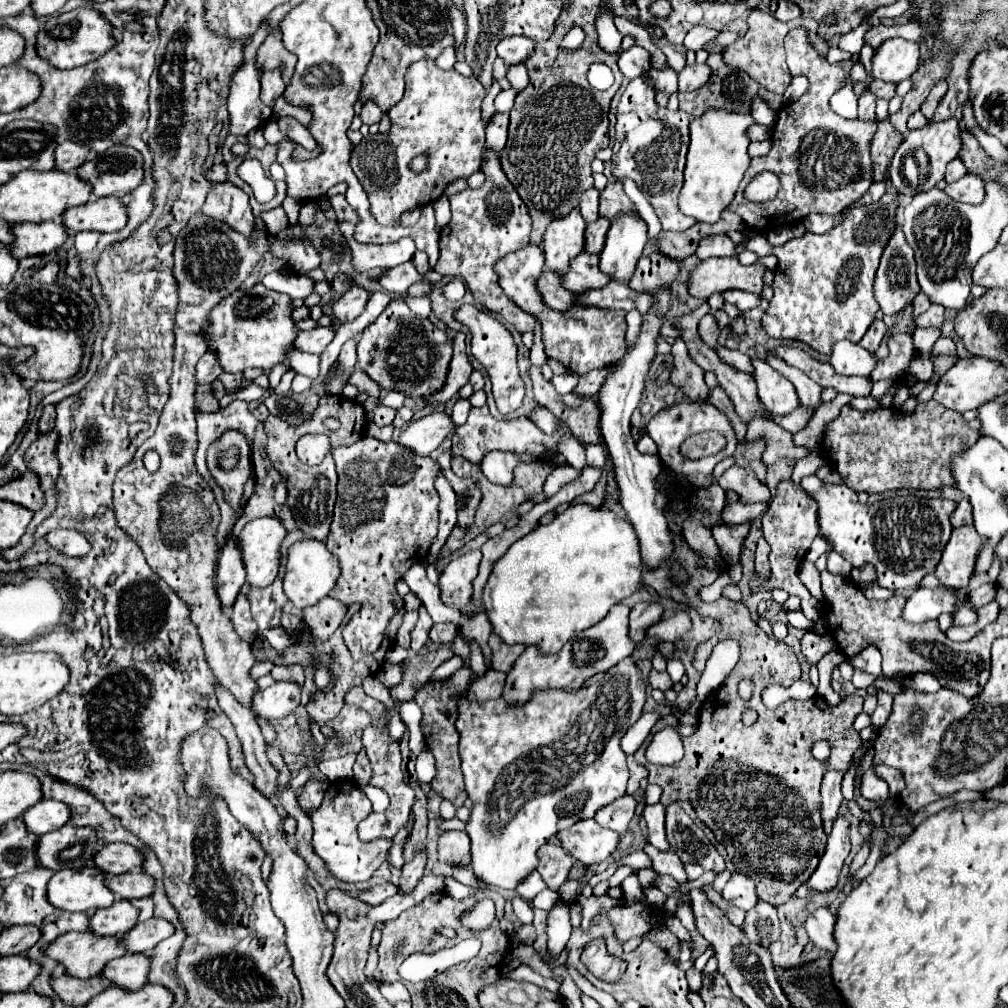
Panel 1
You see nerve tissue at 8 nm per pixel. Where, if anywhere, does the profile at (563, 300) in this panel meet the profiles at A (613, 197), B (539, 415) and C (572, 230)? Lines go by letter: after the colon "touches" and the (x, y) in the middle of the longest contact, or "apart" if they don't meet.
A: apart
B: apart
C: touches (554, 271)

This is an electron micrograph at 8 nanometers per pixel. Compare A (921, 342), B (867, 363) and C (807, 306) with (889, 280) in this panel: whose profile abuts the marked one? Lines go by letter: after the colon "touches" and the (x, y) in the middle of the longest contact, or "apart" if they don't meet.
A: apart
B: apart
C: touches (878, 268)

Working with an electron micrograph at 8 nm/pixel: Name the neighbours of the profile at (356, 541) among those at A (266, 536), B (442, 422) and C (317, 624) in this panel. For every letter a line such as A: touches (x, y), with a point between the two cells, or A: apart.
A: apart
B: touches (410, 450)
C: touches (338, 600)

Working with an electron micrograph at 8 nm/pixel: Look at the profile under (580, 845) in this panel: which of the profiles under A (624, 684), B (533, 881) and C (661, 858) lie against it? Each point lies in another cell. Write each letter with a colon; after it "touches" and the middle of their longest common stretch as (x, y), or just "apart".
A: touches (573, 825)
B: apart
C: apart

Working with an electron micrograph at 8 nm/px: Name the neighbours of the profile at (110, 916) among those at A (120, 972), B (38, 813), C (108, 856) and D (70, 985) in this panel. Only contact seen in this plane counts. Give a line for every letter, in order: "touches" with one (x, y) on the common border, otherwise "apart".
A: apart
B: apart
C: apart
D: apart

